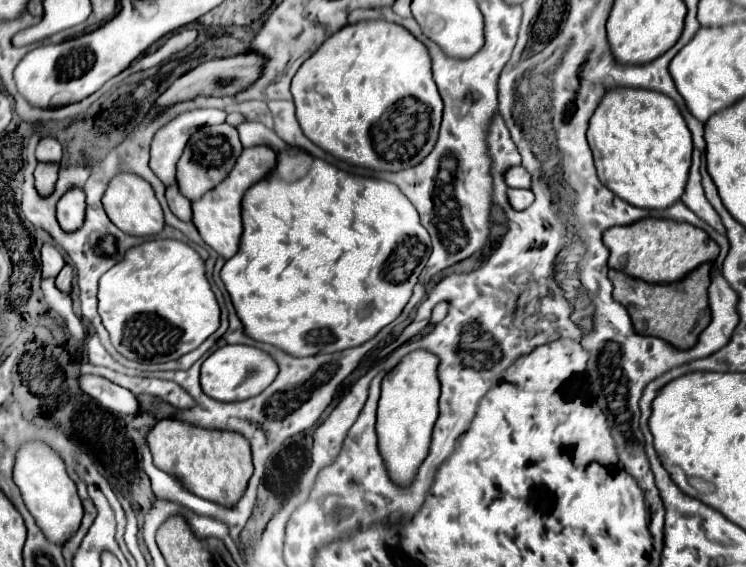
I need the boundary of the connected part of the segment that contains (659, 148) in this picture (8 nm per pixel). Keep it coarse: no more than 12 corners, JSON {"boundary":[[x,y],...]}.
{"boundary":[[605,92],[587,140],[639,208],[681,198],[693,142],[669,96]]}

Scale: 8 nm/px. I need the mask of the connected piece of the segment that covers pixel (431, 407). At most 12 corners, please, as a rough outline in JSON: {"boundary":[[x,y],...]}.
{"boundary":[[413,350],[385,374],[379,452],[411,484],[439,414],[439,358]]}

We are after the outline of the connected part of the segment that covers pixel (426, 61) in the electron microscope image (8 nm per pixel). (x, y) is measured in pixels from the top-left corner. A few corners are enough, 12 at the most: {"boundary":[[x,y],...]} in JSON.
{"boundary":[[365,20],[301,64],[305,136],[349,164],[417,166],[443,102],[407,28]]}

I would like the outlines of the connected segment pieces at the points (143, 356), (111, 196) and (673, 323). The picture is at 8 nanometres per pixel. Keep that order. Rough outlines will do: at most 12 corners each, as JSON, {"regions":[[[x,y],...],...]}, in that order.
{"regions":[[[129,248],[99,316],[129,360],[177,360],[219,328],[203,258]],[[121,172],[109,182],[103,206],[131,236],[165,226],[153,188]],[[711,262],[673,284],[609,270],[639,334],[685,350],[711,322]]]}

